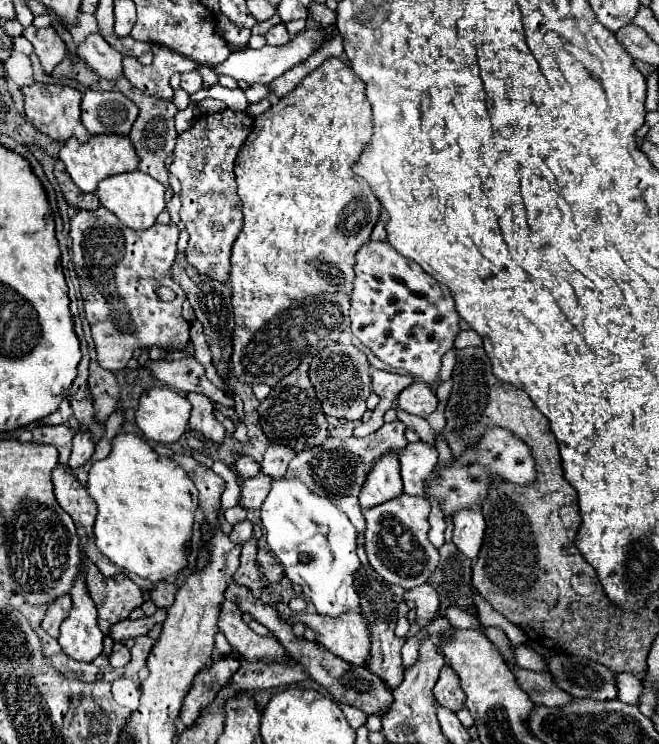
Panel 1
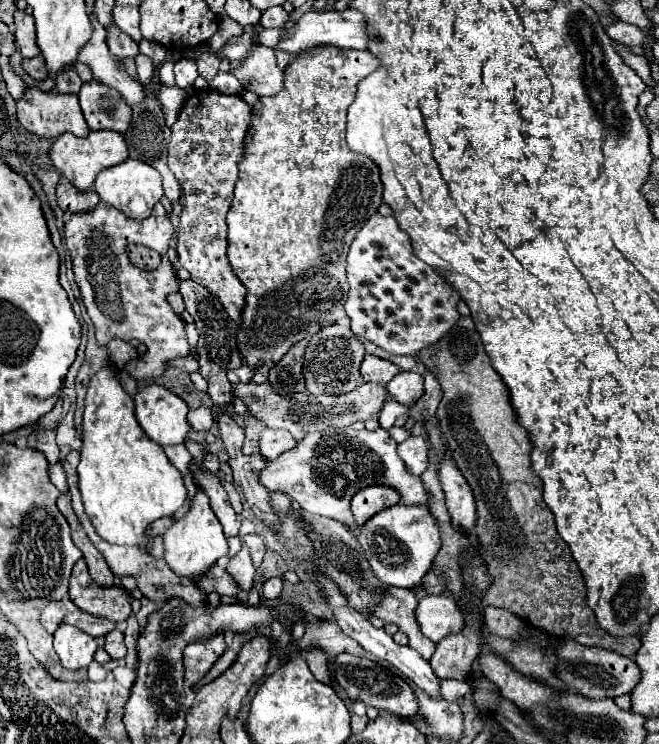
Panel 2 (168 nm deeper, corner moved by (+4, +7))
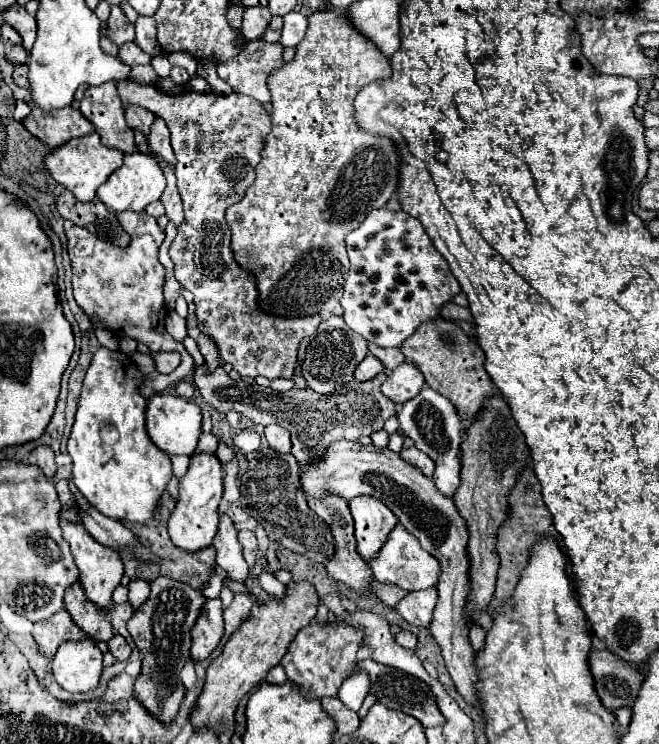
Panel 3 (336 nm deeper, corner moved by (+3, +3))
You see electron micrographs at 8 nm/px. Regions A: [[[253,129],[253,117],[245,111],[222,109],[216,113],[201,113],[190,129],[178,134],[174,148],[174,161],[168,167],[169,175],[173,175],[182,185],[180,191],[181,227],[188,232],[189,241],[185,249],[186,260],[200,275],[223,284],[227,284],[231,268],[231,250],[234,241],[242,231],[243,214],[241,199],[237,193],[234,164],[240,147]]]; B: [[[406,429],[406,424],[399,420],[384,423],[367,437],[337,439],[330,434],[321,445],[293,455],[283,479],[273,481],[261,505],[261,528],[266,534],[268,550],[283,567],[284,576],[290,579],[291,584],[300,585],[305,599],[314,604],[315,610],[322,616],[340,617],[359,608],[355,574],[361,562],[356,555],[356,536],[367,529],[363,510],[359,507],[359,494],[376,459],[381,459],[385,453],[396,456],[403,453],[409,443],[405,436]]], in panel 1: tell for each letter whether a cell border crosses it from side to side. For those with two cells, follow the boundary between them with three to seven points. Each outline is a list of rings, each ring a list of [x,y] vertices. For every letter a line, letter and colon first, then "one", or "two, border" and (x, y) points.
A: one
B: two, border (283, 478), (298, 478), (311, 491), (323, 494), (329, 498), (347, 516), (357, 534)

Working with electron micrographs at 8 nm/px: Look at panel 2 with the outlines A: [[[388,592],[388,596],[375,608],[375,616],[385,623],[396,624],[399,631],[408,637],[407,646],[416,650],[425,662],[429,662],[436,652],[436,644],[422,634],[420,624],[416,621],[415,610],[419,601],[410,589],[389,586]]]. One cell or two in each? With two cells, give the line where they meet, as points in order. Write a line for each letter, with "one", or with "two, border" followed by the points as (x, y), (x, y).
A: one

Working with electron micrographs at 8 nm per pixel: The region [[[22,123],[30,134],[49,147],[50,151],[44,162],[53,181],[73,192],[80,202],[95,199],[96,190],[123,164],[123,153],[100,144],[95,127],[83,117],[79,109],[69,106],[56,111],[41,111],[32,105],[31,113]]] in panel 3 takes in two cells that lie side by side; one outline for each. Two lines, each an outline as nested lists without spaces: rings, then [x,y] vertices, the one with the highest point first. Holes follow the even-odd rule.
[[[31,106],[31,113],[22,121],[24,128],[49,147],[50,151],[64,146],[73,138],[95,132],[95,127],[79,109],[69,106],[56,111],[41,111]]]
[[[95,132],[73,138],[64,146],[49,151],[45,158],[45,166],[53,181],[61,184],[66,190],[73,192],[80,202],[91,202],[96,197],[96,190],[107,181],[109,175],[121,168],[123,153],[100,144],[100,137]]]

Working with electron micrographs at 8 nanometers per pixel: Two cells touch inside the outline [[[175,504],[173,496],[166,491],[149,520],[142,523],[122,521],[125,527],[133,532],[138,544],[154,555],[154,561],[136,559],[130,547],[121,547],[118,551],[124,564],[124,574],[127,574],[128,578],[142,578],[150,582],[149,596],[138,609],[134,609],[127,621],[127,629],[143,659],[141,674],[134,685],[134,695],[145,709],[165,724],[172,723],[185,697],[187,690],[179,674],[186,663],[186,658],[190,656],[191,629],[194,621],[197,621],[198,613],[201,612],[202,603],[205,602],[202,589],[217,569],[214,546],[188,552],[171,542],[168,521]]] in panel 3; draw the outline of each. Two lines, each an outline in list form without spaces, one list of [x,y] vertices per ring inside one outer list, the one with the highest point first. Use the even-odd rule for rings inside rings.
[[[166,491],[162,494],[157,510],[155,510],[155,513],[149,520],[142,523],[122,521],[125,527],[133,532],[133,535],[138,540],[138,544],[150,551],[155,557],[154,561],[136,559],[132,548],[121,547],[118,553],[124,564],[124,574],[127,574],[127,577],[130,579],[142,578],[150,583],[161,576],[168,576],[174,580],[180,580],[185,584],[192,585],[193,588],[203,589],[209,583],[210,575],[217,569],[214,560],[216,552],[214,552],[214,546],[207,546],[207,548],[202,548],[201,550],[188,552],[178,548],[178,546],[171,542],[168,533],[168,521],[175,504],[173,496],[169,491]]]
[[[161,576],[150,583],[150,593],[146,602],[134,609],[127,629],[135,646],[141,652],[143,668],[136,679],[135,697],[158,720],[172,723],[185,697],[186,689],[179,674],[190,656],[192,642],[191,629],[197,621],[205,598],[202,589],[193,588],[183,581]]]

